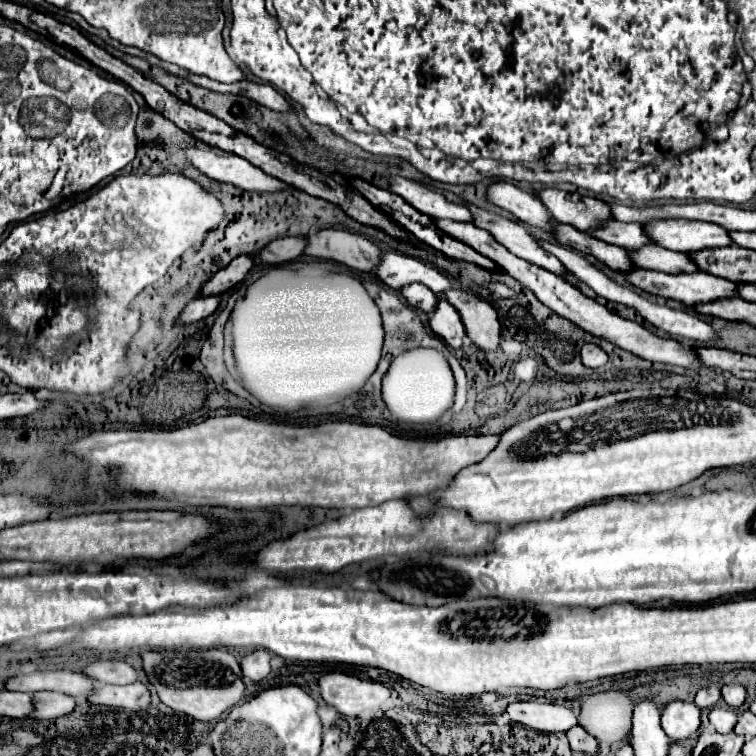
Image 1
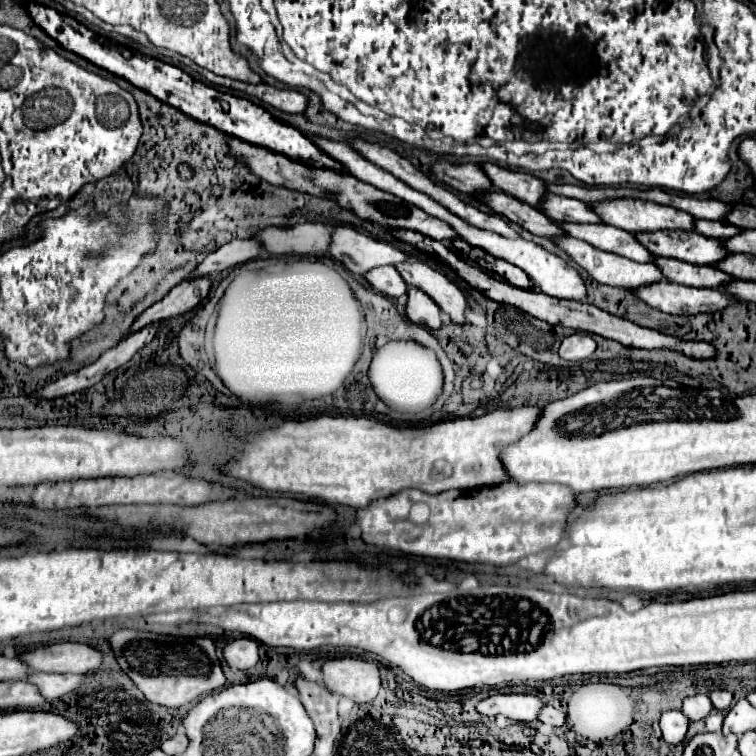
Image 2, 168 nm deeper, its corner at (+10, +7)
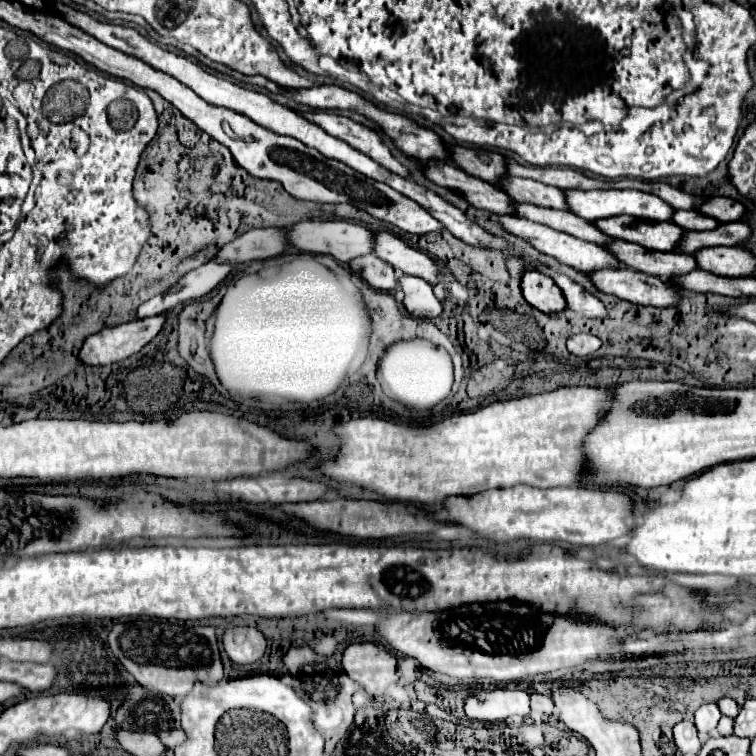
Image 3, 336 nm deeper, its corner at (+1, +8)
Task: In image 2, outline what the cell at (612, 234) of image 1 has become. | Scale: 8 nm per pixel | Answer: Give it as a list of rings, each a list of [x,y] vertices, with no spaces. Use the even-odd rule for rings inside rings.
[[[553,193],[549,195],[549,205],[541,211],[545,211],[545,215],[553,217],[553,221],[557,223],[603,223],[587,203]]]

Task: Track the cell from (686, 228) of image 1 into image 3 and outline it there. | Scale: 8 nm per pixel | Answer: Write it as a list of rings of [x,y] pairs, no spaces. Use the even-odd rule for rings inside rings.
[[[572,188],[572,190],[562,190],[562,192],[564,192],[570,212],[590,222],[600,220],[600,218],[620,216],[620,214],[628,214],[638,220],[662,222],[662,220],[670,220],[670,216],[674,214],[674,210],[664,200],[658,200],[658,196],[648,194],[648,192],[638,192],[638,190],[578,190],[578,188]]]

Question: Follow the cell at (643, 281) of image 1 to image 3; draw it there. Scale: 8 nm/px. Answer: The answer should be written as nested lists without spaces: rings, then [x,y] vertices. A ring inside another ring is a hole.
[[[488,214],[488,216],[490,216],[490,220],[498,222],[508,234],[526,240],[526,242],[528,242],[532,248],[536,248],[540,254],[552,256],[552,258],[556,258],[558,262],[564,262],[564,264],[576,268],[578,272],[592,272],[592,270],[610,268],[610,266],[612,266],[612,268],[614,268],[614,266],[620,268],[620,264],[614,262],[614,258],[612,258],[606,250],[602,250],[600,246],[590,244],[590,242],[586,242],[586,240],[578,240],[578,238],[574,238],[574,236],[570,236],[570,234],[562,234],[562,232],[558,232],[558,230],[546,228],[546,226],[542,226],[542,224],[534,224],[534,222],[530,222],[530,220],[522,220],[522,218],[516,218],[516,216],[498,216],[498,214]]]

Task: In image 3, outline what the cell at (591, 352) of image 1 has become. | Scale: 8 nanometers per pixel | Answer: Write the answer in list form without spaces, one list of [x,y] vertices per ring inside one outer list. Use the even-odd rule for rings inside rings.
[[[576,334],[568,338],[568,350],[574,356],[588,356],[600,348],[600,340],[592,334]]]

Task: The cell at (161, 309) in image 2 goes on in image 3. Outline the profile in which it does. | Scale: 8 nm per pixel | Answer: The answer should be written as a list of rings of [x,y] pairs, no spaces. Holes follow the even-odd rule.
[[[164,316],[132,320],[120,326],[102,328],[88,336],[80,350],[80,362],[86,366],[106,366],[130,358],[144,348],[162,328]]]

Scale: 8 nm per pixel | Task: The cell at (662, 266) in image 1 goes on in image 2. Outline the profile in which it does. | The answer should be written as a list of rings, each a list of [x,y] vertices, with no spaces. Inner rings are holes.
[[[561,225],[571,237],[587,241],[589,245],[609,251],[621,257],[627,257],[631,261],[655,261],[655,255],[643,247],[633,233],[627,233],[623,229],[617,229],[613,225]]]

